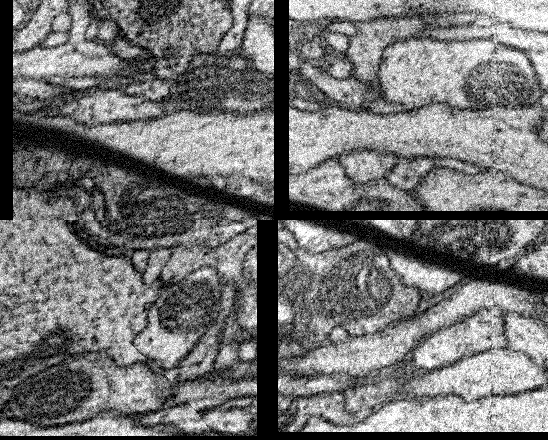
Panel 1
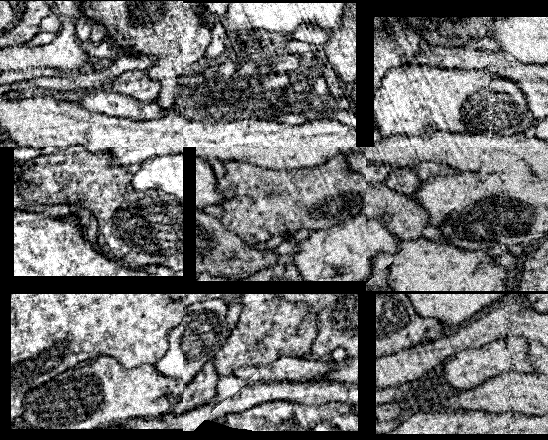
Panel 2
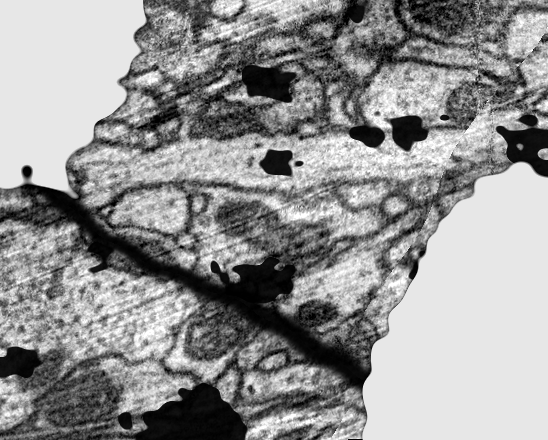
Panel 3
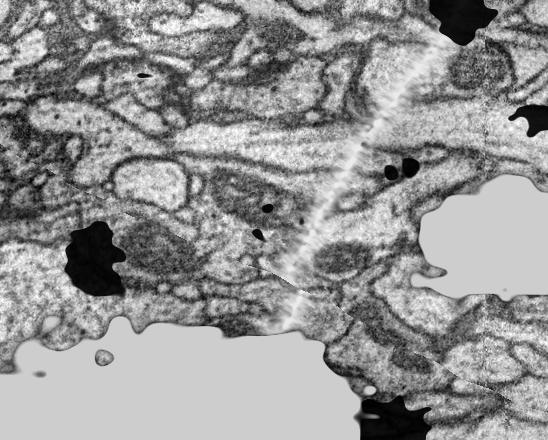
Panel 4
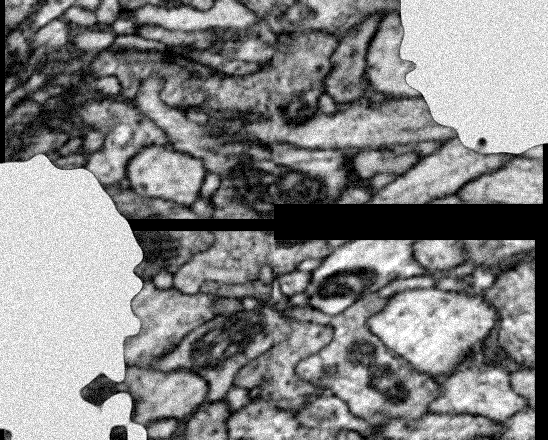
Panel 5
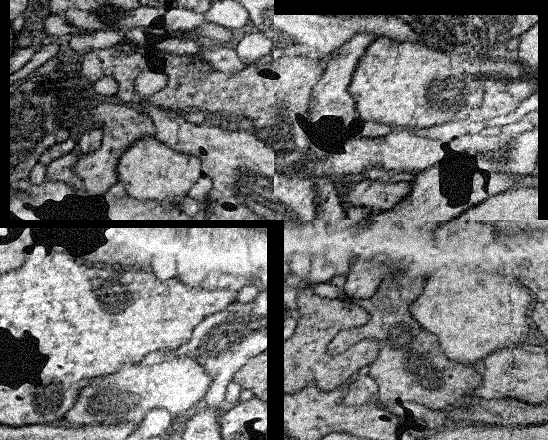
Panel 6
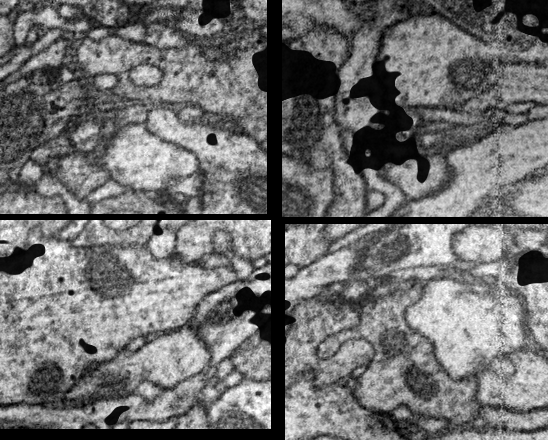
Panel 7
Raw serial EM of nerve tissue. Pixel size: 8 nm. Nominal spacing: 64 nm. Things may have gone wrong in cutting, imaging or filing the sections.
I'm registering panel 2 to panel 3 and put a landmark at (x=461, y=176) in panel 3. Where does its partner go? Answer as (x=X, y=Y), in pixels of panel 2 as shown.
(x=453, y=184)

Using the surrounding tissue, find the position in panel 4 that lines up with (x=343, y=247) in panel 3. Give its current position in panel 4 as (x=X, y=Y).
(x=358, y=201)

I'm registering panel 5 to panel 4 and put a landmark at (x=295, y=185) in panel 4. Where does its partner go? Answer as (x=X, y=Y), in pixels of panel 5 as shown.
(x=304, y=166)

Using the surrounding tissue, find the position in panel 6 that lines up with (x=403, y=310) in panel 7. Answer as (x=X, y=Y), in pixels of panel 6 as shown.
(x=412, y=306)

